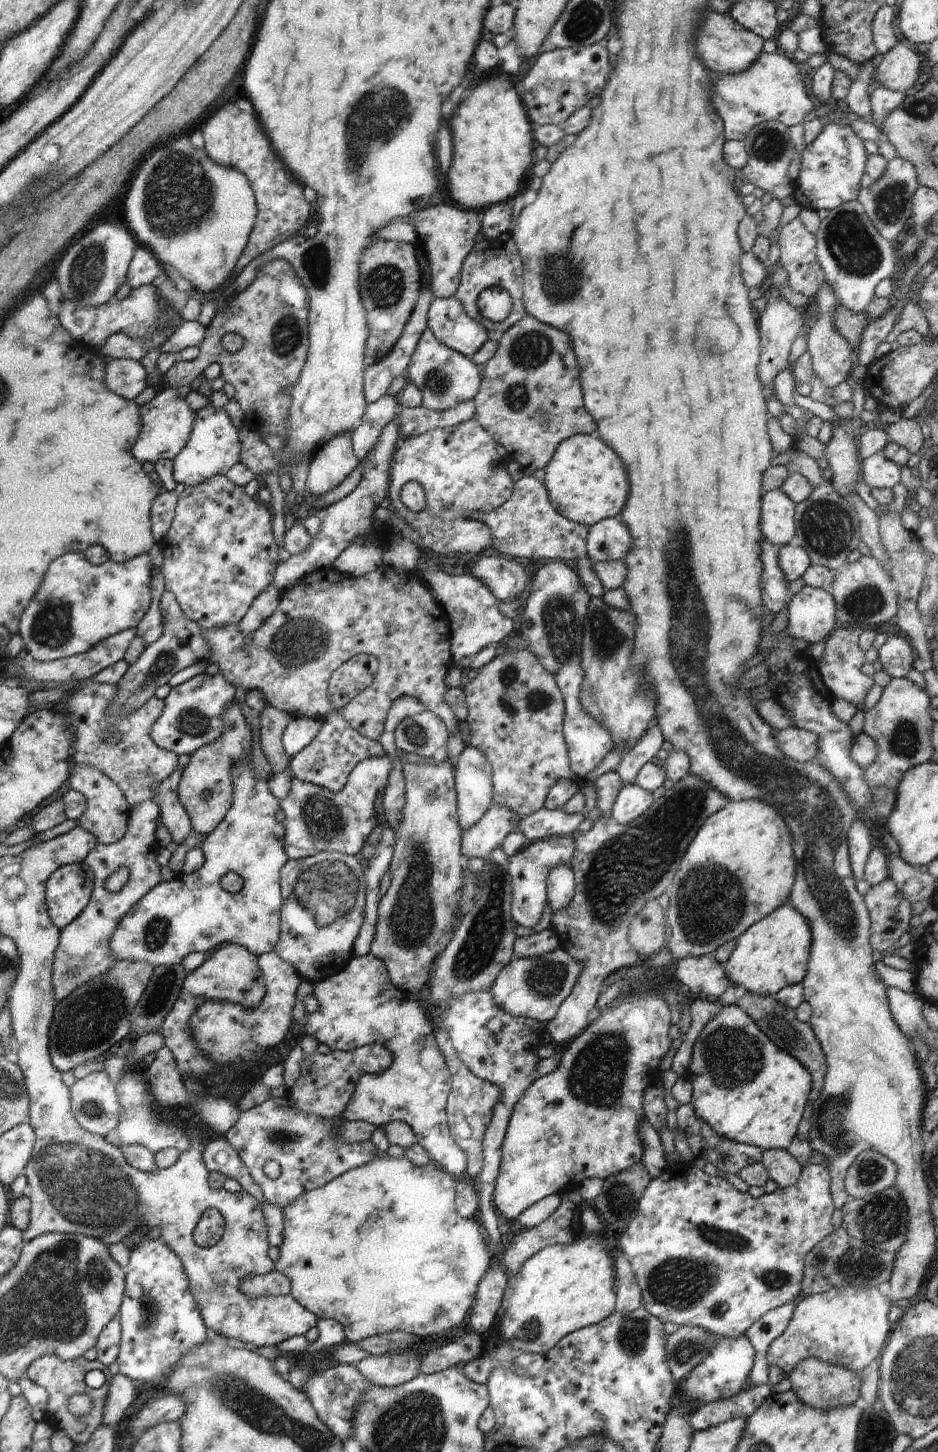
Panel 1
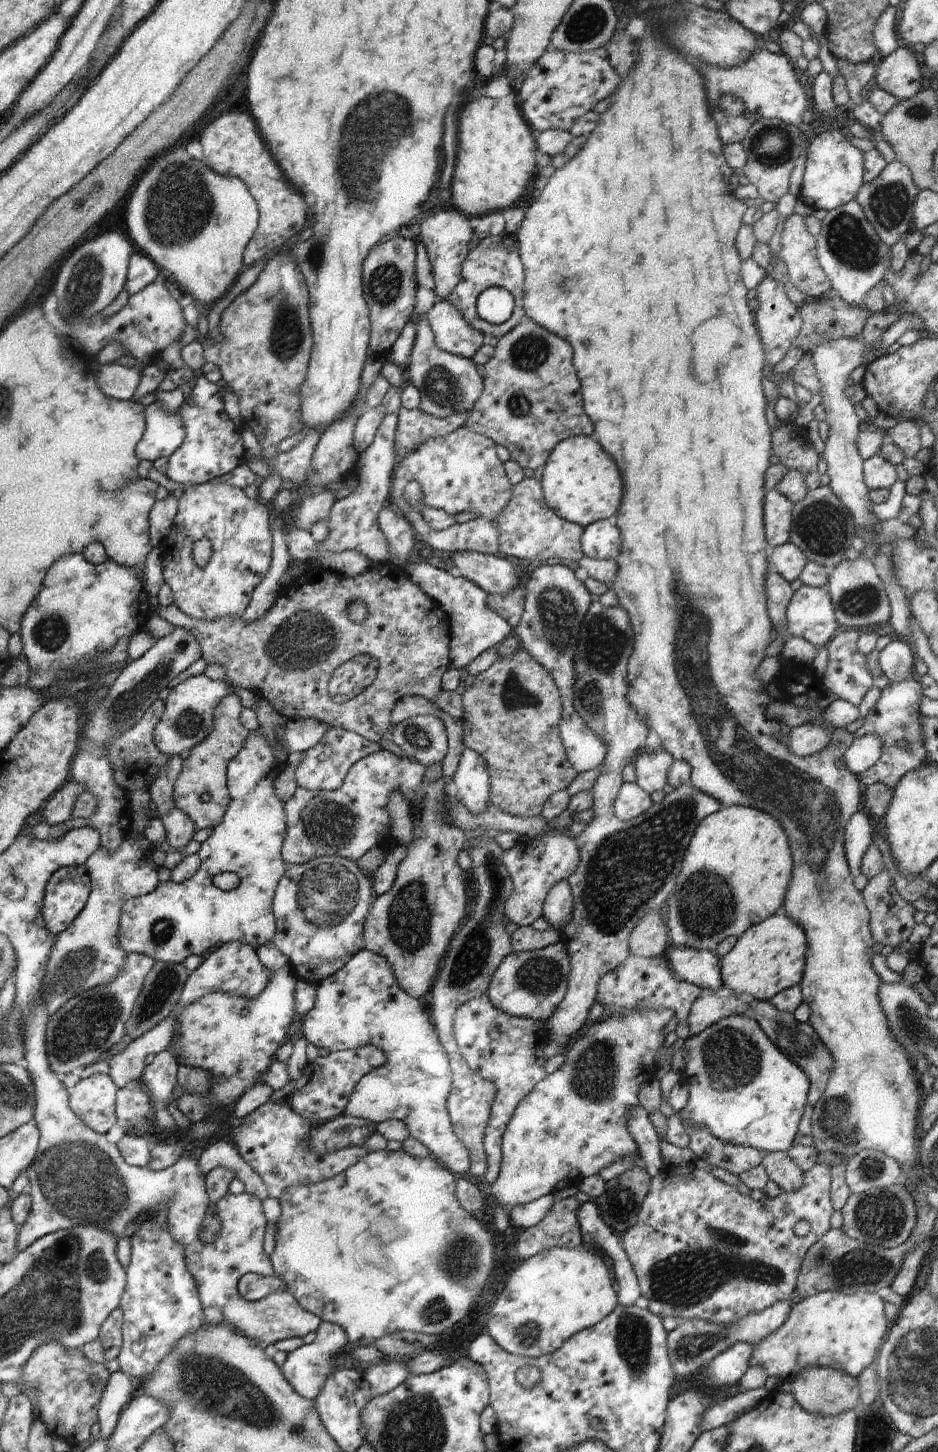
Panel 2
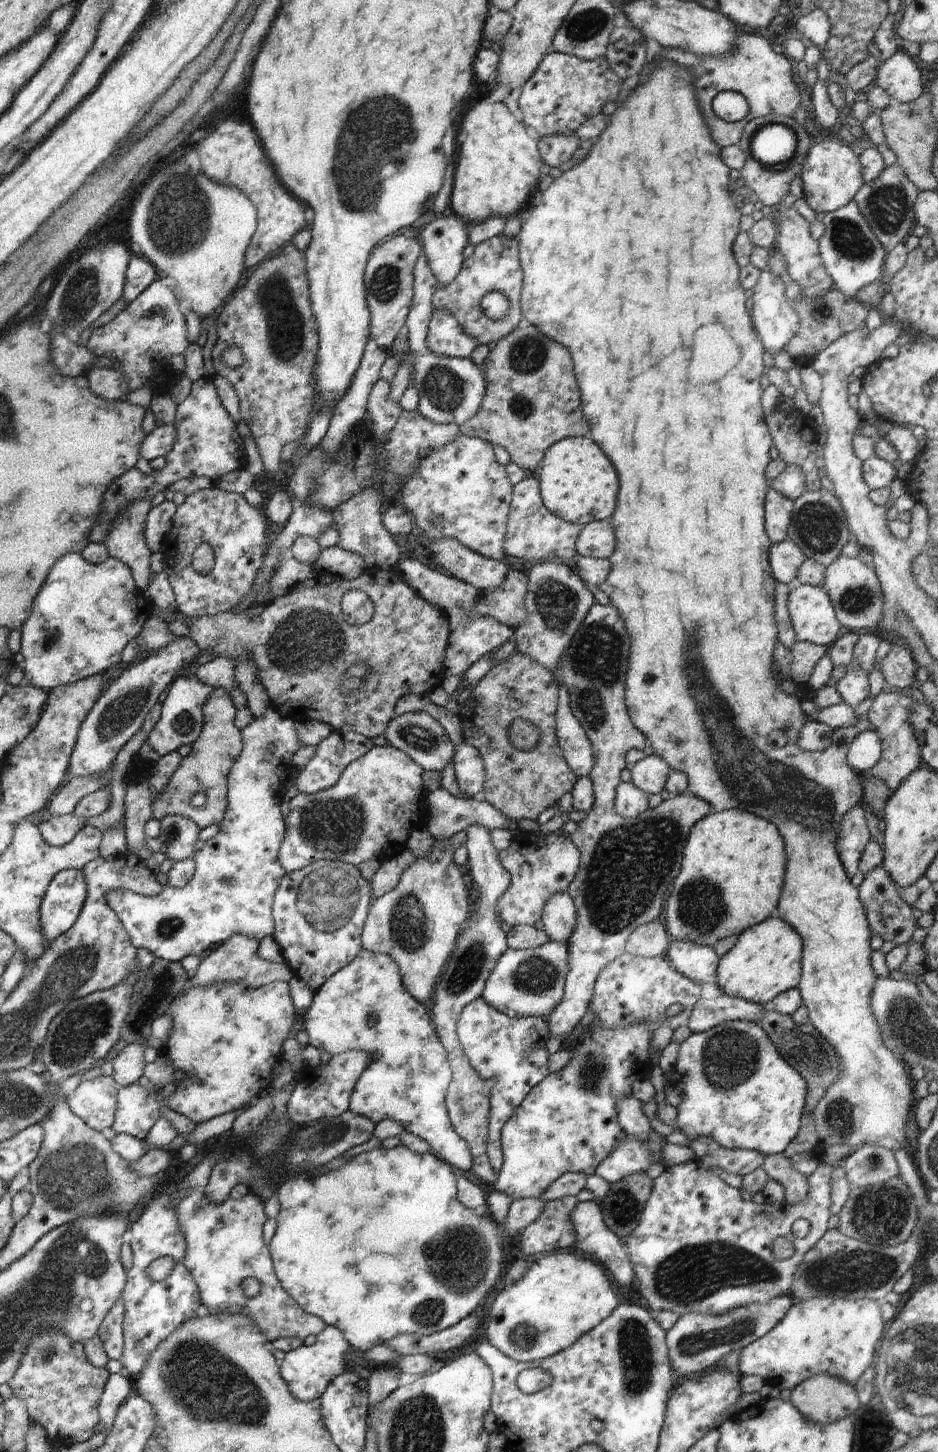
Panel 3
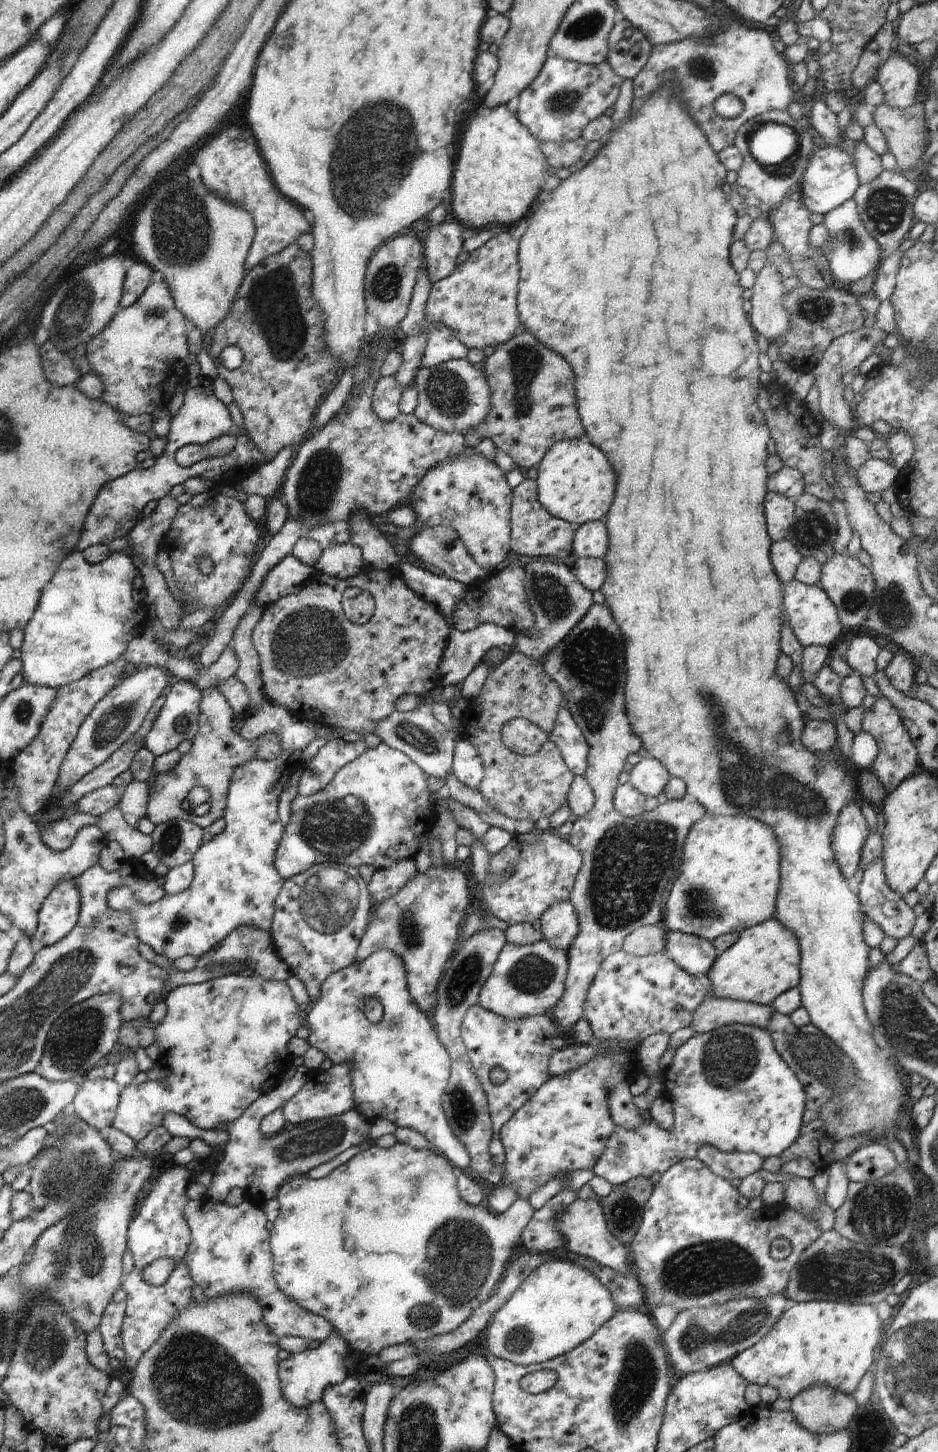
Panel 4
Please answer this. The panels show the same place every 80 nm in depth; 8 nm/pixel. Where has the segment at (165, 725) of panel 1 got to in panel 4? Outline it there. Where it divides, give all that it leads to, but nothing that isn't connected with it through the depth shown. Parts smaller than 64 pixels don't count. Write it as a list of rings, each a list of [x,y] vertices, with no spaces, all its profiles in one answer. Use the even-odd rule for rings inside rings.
[[[179,681],[170,688],[166,695],[166,701],[153,722],[151,730],[143,740],[143,746],[148,748],[154,756],[159,757],[173,751],[185,739],[193,739],[199,729],[199,702],[201,689],[194,683]]]

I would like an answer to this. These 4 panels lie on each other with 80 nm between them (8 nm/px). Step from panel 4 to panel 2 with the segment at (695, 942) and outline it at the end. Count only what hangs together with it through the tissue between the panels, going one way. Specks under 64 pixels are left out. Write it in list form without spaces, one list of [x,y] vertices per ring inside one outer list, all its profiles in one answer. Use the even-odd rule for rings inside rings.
[[[670,945],[665,957],[672,970],[687,983],[701,989],[723,987],[720,958],[710,950],[694,950],[688,947]]]

